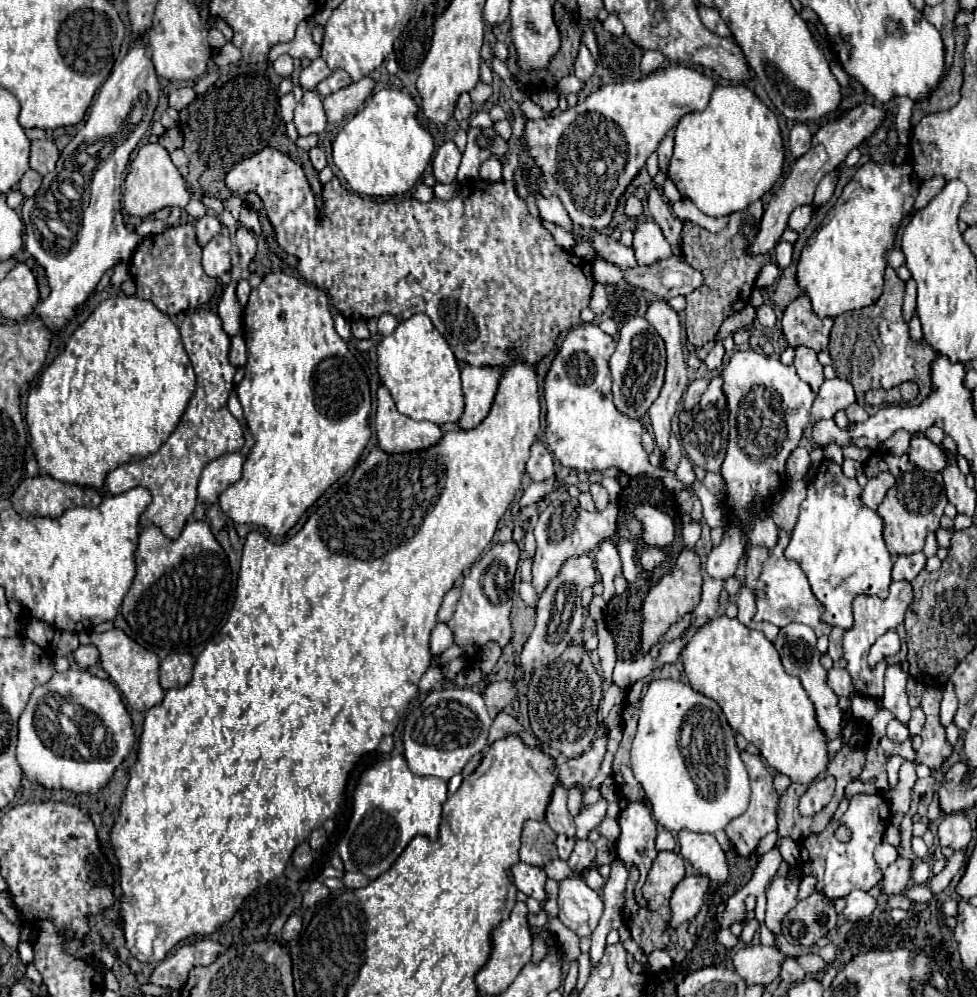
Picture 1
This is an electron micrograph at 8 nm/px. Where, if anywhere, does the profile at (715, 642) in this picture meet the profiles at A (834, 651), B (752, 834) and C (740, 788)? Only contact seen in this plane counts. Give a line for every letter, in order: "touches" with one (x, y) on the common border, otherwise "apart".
A: apart
B: touches (765, 762)
C: touches (713, 701)

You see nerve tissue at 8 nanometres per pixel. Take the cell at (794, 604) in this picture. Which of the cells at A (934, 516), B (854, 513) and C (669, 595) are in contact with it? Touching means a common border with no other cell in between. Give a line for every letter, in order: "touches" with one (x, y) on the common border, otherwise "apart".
A: apart
B: touches (807, 581)
C: apart

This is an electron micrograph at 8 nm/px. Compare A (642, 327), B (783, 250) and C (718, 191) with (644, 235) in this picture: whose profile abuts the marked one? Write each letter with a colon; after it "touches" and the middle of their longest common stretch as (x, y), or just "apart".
A: apart
B: apart
C: apart

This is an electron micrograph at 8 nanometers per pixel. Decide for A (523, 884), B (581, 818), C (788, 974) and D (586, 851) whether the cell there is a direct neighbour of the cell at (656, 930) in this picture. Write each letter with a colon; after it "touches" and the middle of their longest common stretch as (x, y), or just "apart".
A: apart
B: apart
C: apart
D: apart

